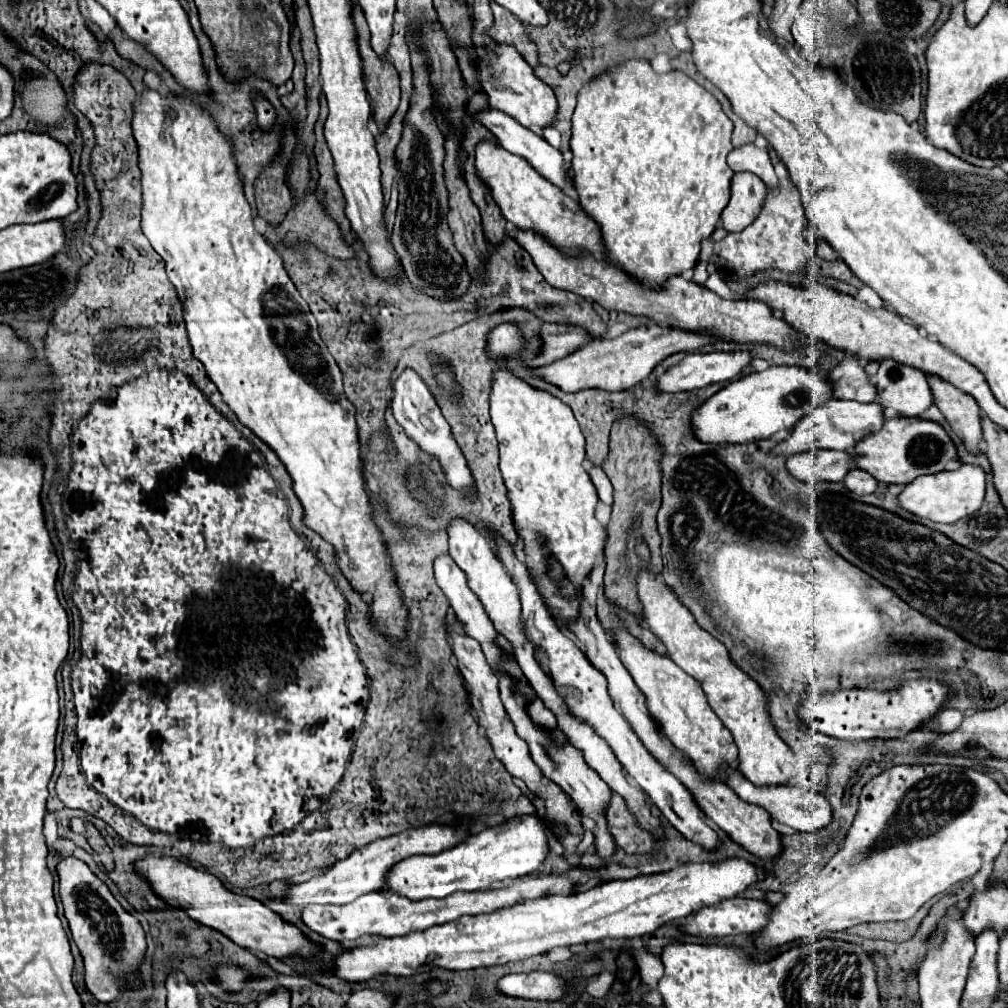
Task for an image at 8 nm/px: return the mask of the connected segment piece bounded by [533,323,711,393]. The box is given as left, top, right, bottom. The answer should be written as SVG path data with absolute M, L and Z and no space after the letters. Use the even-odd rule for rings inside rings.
M645 325L639 329L629 329L615 339L595 339L571 355L533 369L533 375L559 387L565 393L575 393L583 389L603 389L603 391L625 391L645 379L657 363L677 351L695 351L707 345L711 335L697 335L681 329L663 329L659 325Z

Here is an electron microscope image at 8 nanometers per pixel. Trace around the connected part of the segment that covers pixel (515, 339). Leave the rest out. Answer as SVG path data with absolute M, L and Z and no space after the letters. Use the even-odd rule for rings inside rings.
M503 323L495 327L487 335L487 347L489 347L489 353L495 357L507 357L511 353L517 353L523 347L523 339L519 335L517 325Z

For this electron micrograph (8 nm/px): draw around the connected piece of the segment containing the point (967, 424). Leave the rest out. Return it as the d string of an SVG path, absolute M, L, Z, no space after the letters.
M929 377L929 387L933 391L935 405L945 415L947 423L967 447L969 453L983 453L983 431L981 431L981 409L975 399L967 393L959 393L953 385L939 381L939 377Z

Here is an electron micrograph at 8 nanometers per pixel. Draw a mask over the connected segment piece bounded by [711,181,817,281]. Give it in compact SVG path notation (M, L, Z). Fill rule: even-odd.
M789 181L769 189L759 217L747 229L729 233L723 241L715 243L711 263L715 265L715 271L729 281L747 279L755 271L767 269L779 269L783 273L807 273L815 267L815 245L817 237L807 231L799 191L793 181Z

